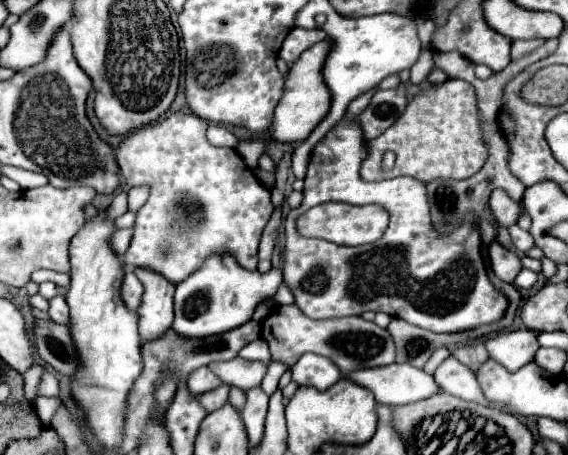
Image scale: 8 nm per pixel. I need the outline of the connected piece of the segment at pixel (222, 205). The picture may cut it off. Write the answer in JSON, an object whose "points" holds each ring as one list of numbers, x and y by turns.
{"points":[[175,112,175,114,169,114,165,116,163,120,157,120,155,124,149,124,149,126,143,126,139,130,133,130,129,132,123,140,121,140,118,150,116,152,116,160,119,162,119,168,121,168,121,174,123,174,123,182,129,186,129,188,135,188,135,186,147,186,149,188,149,198,147,202,143,204,143,208,137,212,137,220,135,220,135,226,133,226,133,238,131,238,131,246,129,250,121,256,123,264,127,266,145,266,157,274,161,274,163,278,167,278,169,282,177,284,177,282,183,282,189,274,193,274,193,270,197,270,197,266,201,266,201,262,205,262,205,258,213,256,213,254,233,254,233,258,239,262,239,266,243,266,245,270,255,270,257,268,257,246,259,246,259,238,261,238,261,232,265,228,265,224,269,222,271,214,273,214,273,202,271,202,271,192,269,188,265,188,259,178,253,174,253,170,249,170,243,162,243,158,231,150,231,148,217,148,213,144,209,144,207,136,207,122,197,118,195,114,189,114,189,112]]}

